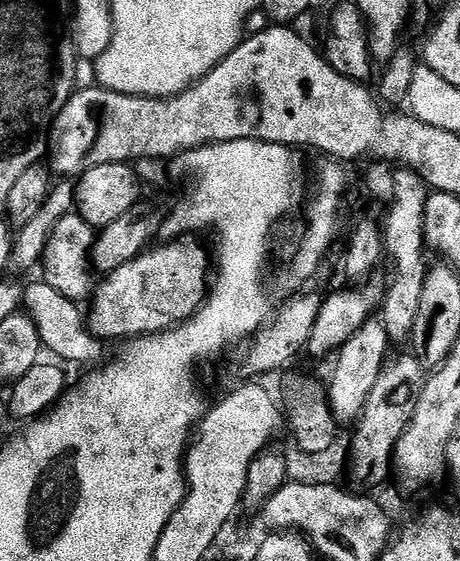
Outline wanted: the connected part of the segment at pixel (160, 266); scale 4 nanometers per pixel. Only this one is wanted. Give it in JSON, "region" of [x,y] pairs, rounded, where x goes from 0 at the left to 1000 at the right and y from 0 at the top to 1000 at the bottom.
{"region":[[[433,424],[385,431],[391,433],[385,440],[357,440],[350,447],[315,446],[291,467],[265,472],[265,480],[233,485],[230,494],[220,496],[226,499],[207,506],[196,535],[200,549],[187,554],[189,581],[200,595],[220,608],[285,608],[309,597],[346,597],[350,590],[370,590],[415,569],[450,535],[457,517],[457,455],[452,462],[450,444],[426,426]]]}

